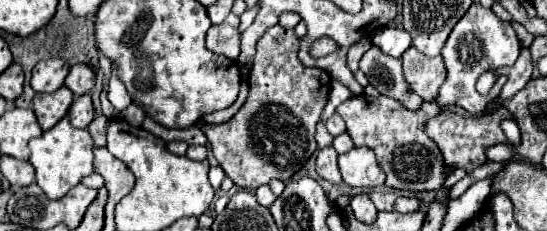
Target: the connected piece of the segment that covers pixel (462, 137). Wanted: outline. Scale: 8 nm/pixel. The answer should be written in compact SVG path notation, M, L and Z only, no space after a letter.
M502 106L498 110L494 110L492 114L480 114L480 116L462 116L452 110L440 110L434 118L430 118L424 124L424 132L430 140L436 142L438 150L442 152L446 168L464 168L470 174L476 166L480 166L488 160L486 148L508 142L500 128L502 120L506 120L506 118L512 118L512 114Z

